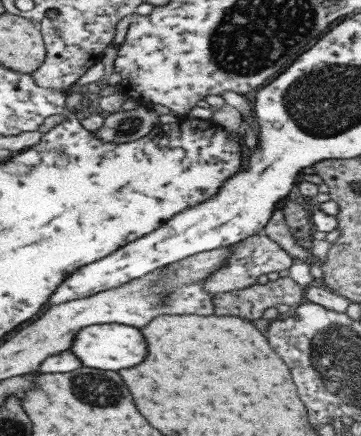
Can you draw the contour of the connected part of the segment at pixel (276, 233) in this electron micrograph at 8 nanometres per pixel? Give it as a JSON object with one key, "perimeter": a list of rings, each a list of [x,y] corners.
{"perimeter":[[[281,208],[275,210],[271,221],[267,227],[264,227],[263,233],[279,243],[287,251],[287,255],[299,259],[299,262],[314,256],[306,245],[293,238],[293,234],[287,226],[287,220],[285,220],[285,212]]]}

